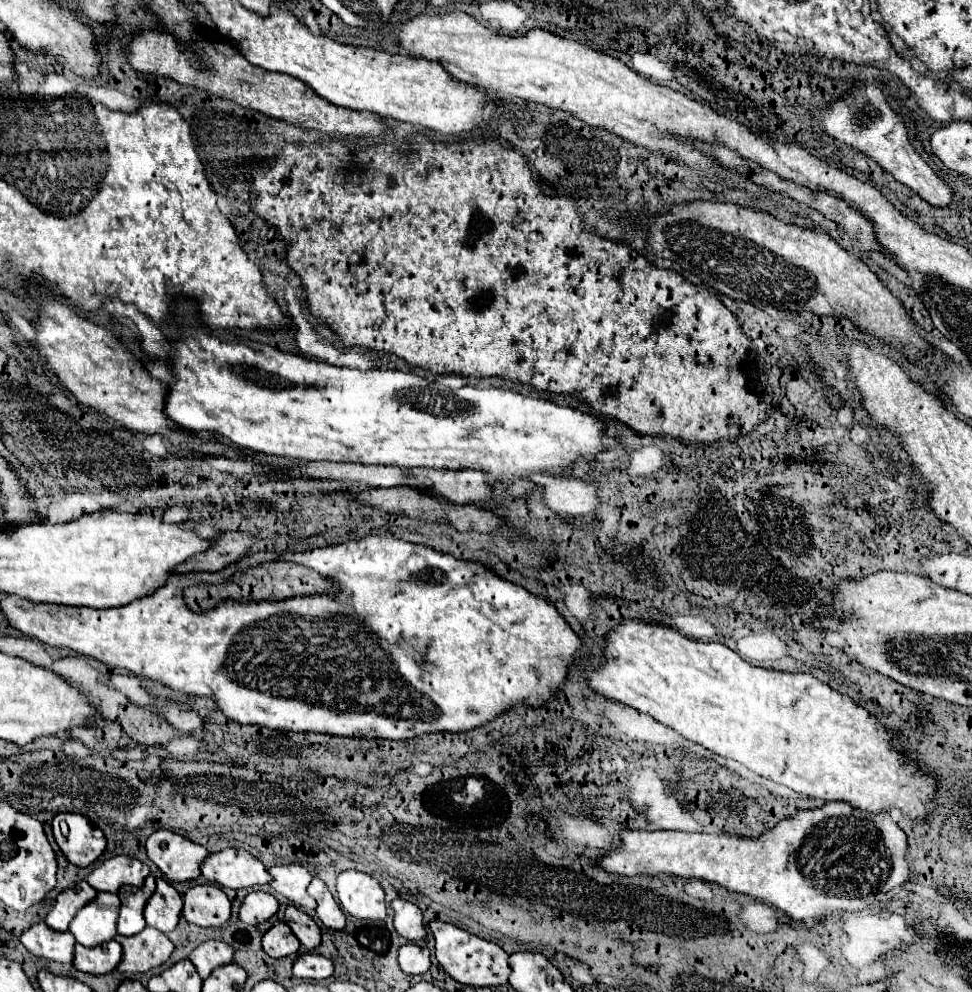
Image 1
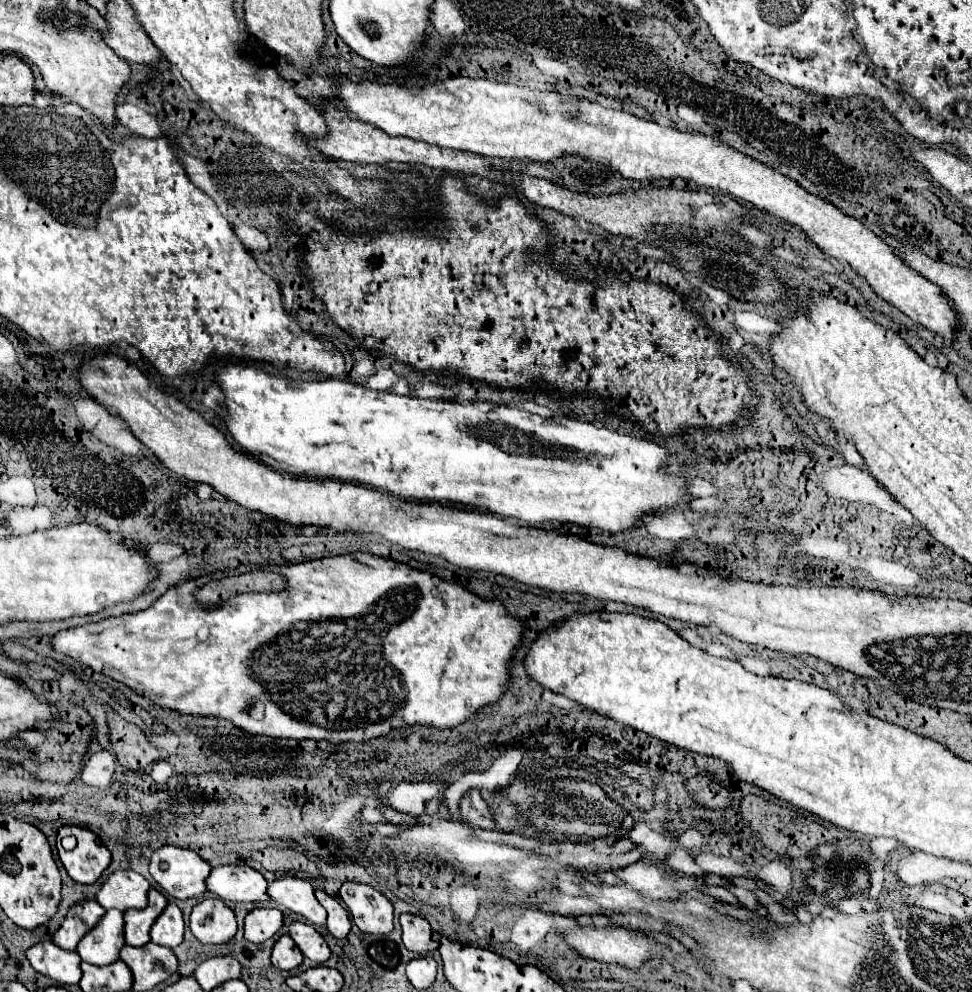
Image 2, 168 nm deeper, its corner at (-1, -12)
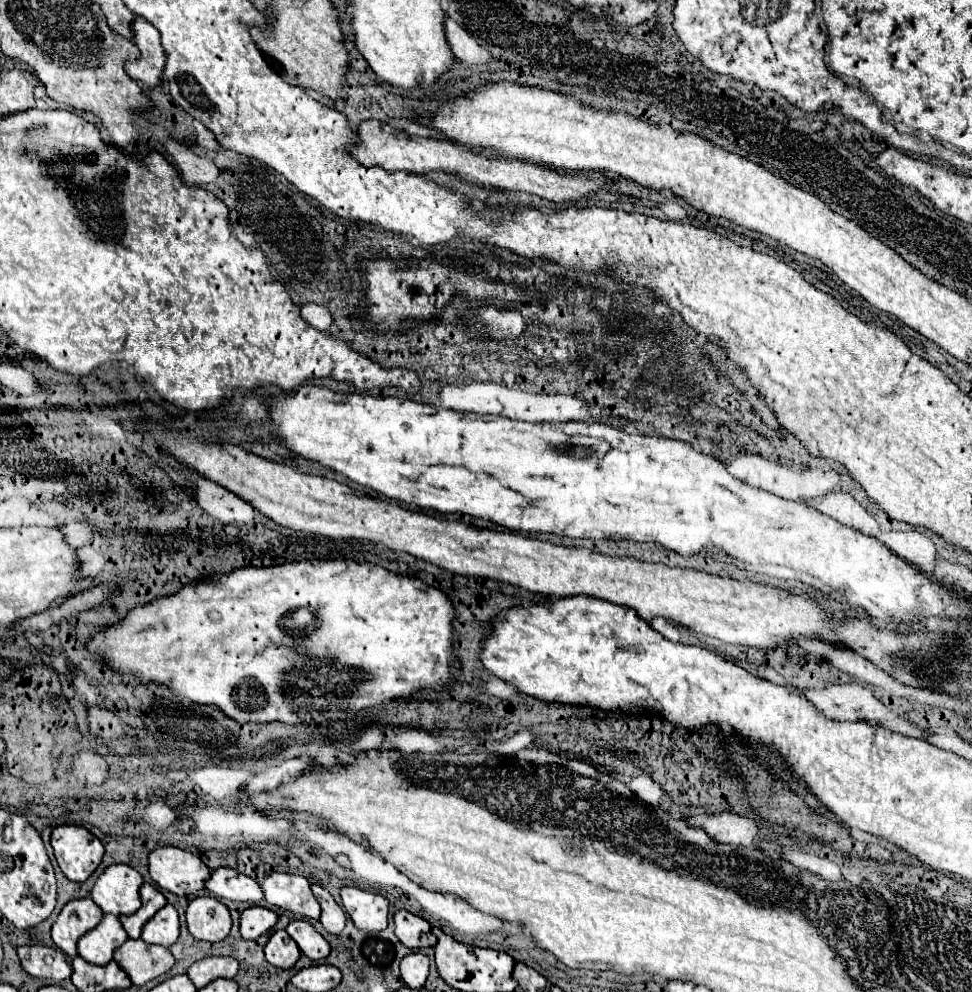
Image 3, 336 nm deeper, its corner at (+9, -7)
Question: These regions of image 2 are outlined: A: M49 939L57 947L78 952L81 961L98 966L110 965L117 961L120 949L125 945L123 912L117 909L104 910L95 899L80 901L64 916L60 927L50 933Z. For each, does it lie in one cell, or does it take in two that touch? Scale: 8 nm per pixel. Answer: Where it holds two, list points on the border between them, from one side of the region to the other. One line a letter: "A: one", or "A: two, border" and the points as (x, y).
A: two, border (105, 910), (98, 921), (77, 942), (75, 949)

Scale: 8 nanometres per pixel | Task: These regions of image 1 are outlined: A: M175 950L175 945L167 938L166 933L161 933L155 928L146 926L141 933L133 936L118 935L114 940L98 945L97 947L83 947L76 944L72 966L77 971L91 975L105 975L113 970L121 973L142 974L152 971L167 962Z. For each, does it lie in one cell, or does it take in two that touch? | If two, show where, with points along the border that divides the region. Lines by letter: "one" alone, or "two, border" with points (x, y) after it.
A: two, border (113, 940), (121, 947), (121, 958), (116, 969)

